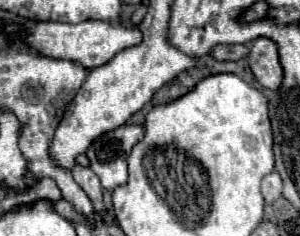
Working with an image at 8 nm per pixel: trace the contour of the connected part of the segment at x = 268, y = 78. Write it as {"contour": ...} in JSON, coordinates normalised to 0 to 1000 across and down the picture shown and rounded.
{"contour":[[[860,157],[840,174],[840,208],[827,225],[833,292],[853,343],[887,377],[927,377],[940,352],[940,284],[927,258],[927,199],[913,174],[887,157]]]}

